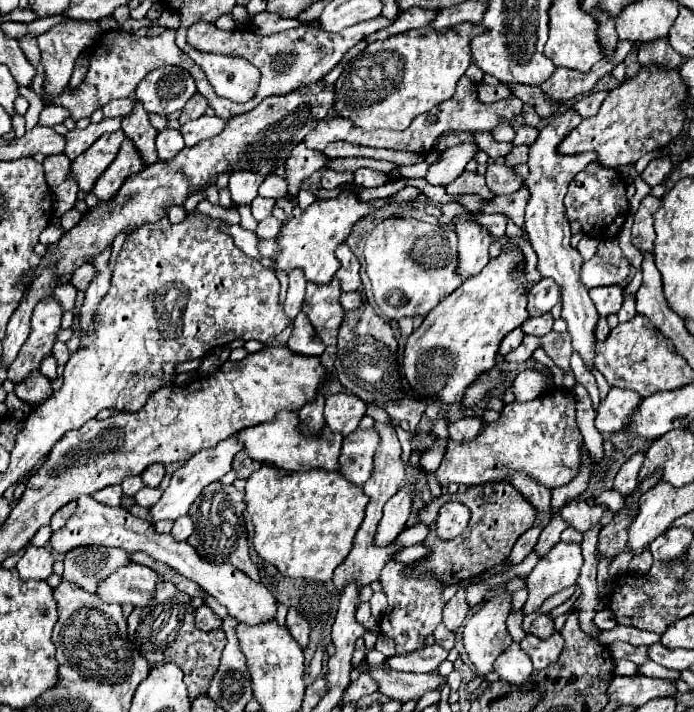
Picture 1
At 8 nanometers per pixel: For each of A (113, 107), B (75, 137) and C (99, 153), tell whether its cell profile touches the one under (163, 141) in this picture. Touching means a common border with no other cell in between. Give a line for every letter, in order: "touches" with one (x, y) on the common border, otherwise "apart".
A: apart
B: apart
C: apart

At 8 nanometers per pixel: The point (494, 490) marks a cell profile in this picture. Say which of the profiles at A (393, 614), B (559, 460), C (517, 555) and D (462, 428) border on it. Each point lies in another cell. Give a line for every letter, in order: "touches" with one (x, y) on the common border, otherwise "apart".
A: touches (436, 578)
B: touches (486, 482)
C: touches (517, 539)
D: apart

